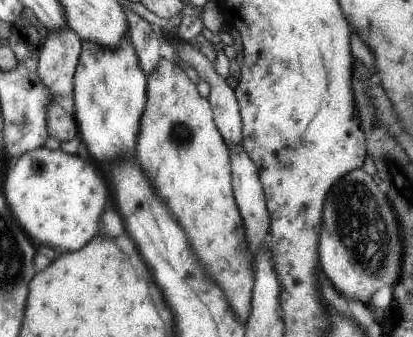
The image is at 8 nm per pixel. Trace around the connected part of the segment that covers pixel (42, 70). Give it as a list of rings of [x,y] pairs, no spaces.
[[[69,27],[48,32],[39,46],[36,73],[52,99],[73,93],[73,75],[80,52],[81,42]]]

